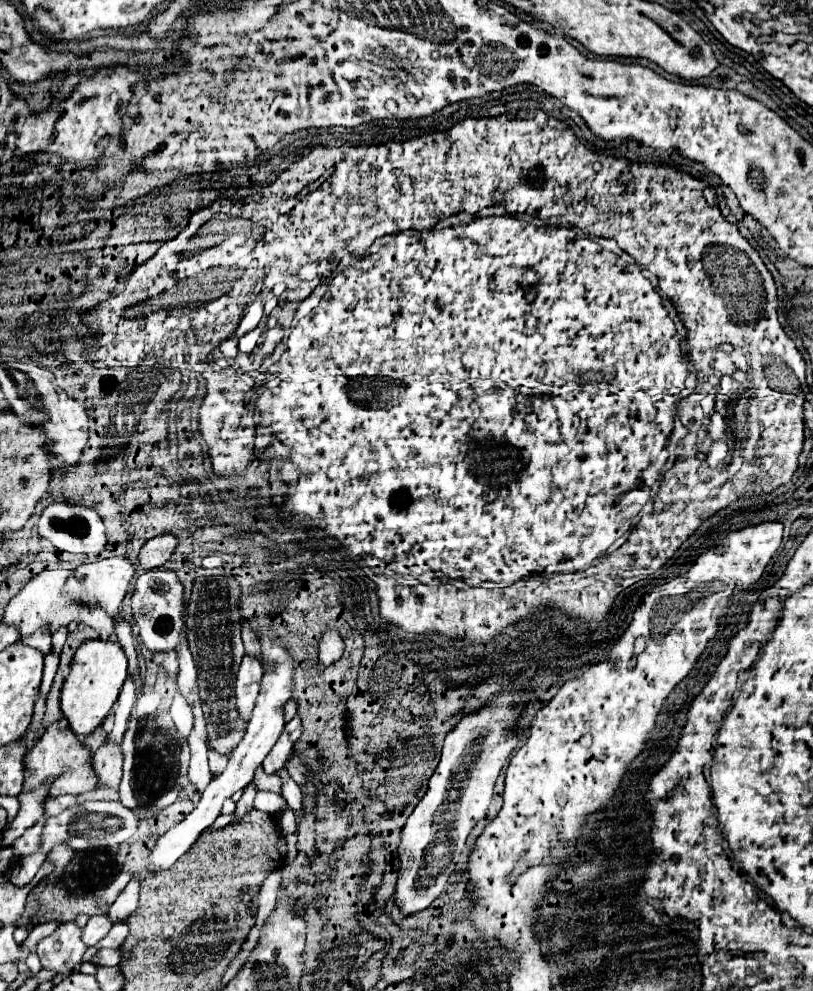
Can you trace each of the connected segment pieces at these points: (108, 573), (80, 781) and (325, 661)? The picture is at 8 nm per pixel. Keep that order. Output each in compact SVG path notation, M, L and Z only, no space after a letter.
M111 556L111 558L105 558L105 560L93 562L93 564L79 566L79 572L83 572L83 576L85 576L83 582L77 580L75 576L71 576L65 584L65 594L71 596L71 598L85 600L85 604L89 604L89 606L99 604L111 618L117 620L119 606L121 606L121 602L123 602L123 598L129 590L129 584L131 584L131 578L137 572L137 566L127 556Z
M53 722L45 736L35 744L35 748L25 756L25 786L23 790L31 790L39 784L43 784L47 778L57 776L51 786L51 796L61 794L83 794L89 790L95 790L99 786L97 774L91 766L91 750L77 740L77 736L71 732L69 726L61 728L59 722Z
M327 628L319 638L319 672L335 664L343 656L343 652L345 652L345 642L341 634L333 628Z

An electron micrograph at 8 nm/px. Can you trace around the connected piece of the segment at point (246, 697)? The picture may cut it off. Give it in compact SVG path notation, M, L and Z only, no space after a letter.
M249 654L243 656L241 668L237 672L237 684L235 684L235 694L237 694L237 708L243 720L249 720L251 710L257 700L257 692L261 686L263 678L263 666L259 658L253 658Z

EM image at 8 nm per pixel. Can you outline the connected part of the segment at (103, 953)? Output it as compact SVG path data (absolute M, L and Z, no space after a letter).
M103 948L95 954L91 960L94 965L107 967L119 966L121 960L120 950Z

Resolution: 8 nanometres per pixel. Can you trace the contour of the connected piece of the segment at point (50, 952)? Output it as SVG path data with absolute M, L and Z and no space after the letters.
M65 922L55 928L49 938L37 944L37 954L43 968L57 974L71 972L83 958L87 946L81 942L81 928L75 922Z

